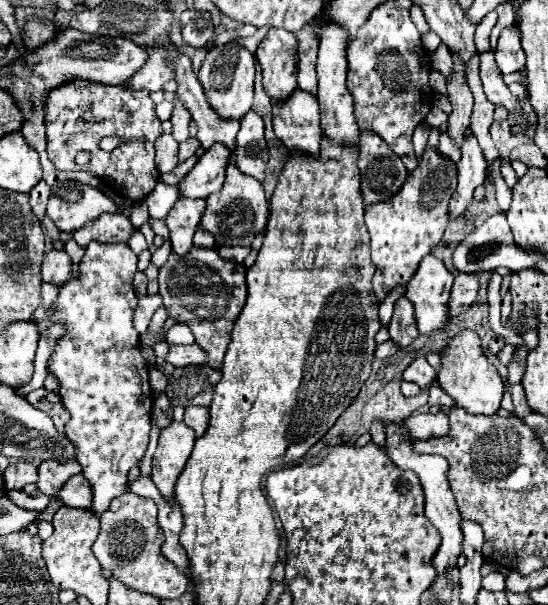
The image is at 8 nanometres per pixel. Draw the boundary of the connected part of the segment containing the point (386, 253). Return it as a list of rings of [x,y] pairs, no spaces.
[[[427,148],[419,166],[409,172],[409,180],[401,192],[385,204],[365,206],[365,224],[371,236],[371,260],[377,268],[373,276],[373,292],[379,300],[387,296],[397,284],[407,284],[417,272],[419,262],[441,242],[449,222],[449,200],[457,188],[457,164],[441,156],[437,150]]]

